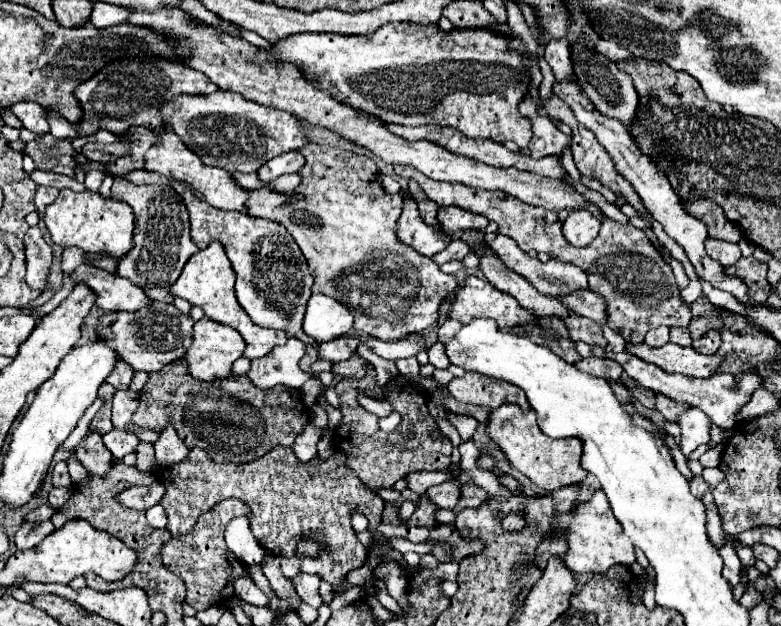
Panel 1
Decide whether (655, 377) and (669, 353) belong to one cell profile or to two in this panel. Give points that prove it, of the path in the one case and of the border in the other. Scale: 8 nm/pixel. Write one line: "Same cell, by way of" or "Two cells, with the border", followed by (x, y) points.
Two cells, with the border (626, 351), (646, 362), (657, 364), (666, 372), (683, 374), (692, 378), (709, 378), (712, 374), (719, 371)

